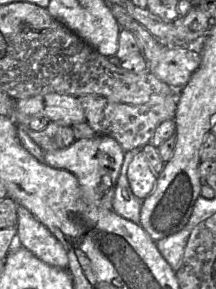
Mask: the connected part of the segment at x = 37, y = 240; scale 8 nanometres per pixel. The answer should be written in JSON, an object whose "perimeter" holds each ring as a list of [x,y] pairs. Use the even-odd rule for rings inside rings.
{"perimeter":[[[18,205],[17,240],[48,265],[68,270],[69,259],[63,245],[26,208]]]}

